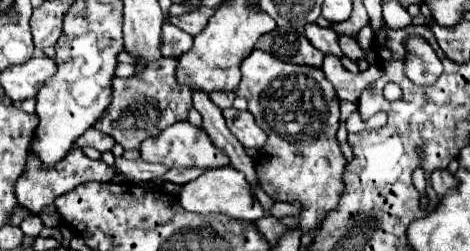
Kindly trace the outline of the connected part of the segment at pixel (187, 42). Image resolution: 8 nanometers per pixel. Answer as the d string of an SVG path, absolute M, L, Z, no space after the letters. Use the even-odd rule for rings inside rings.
M172 23L162 25L162 43L160 43L160 53L164 57L180 57L192 47L192 35L184 33L182 29L174 27Z

